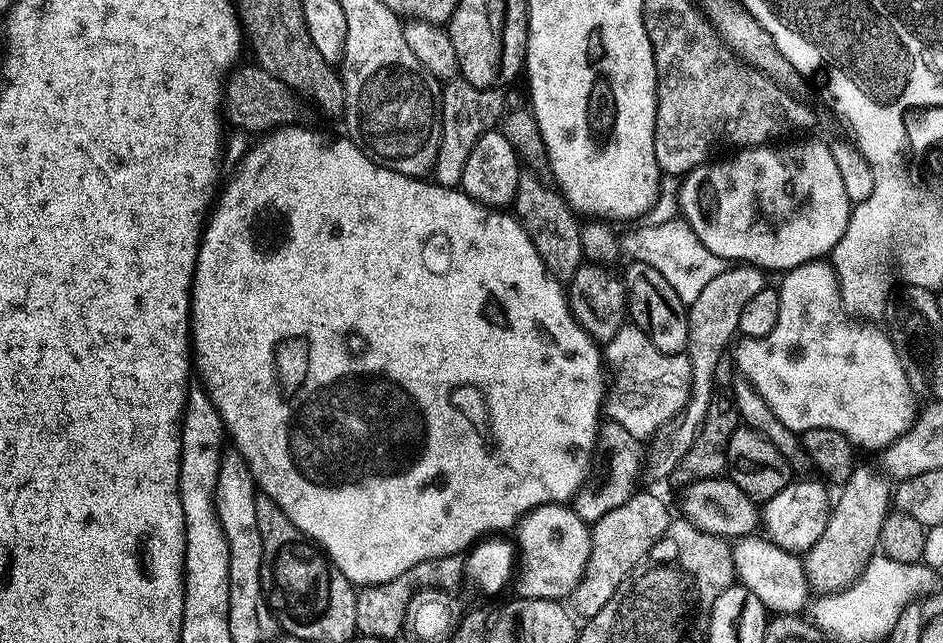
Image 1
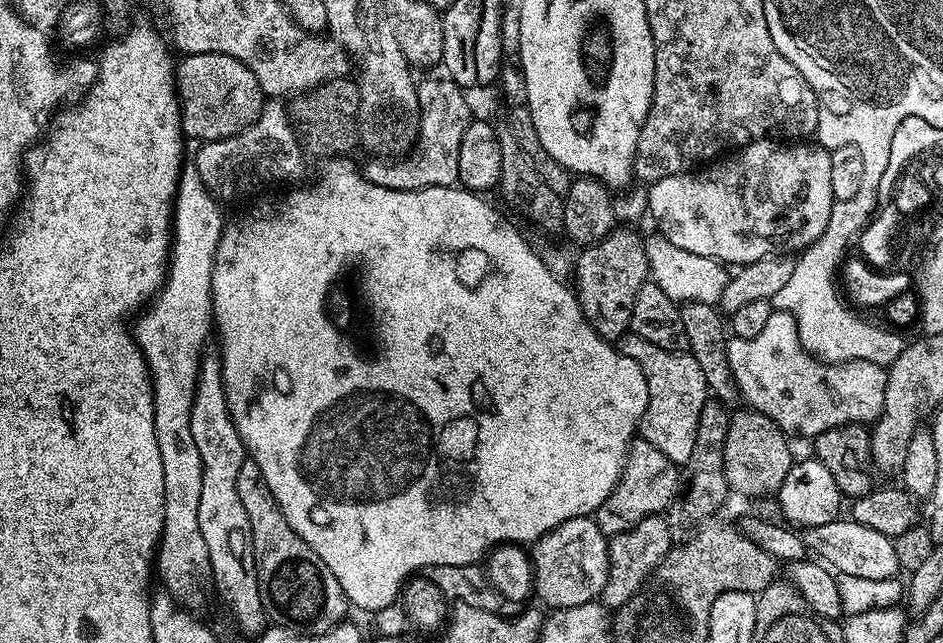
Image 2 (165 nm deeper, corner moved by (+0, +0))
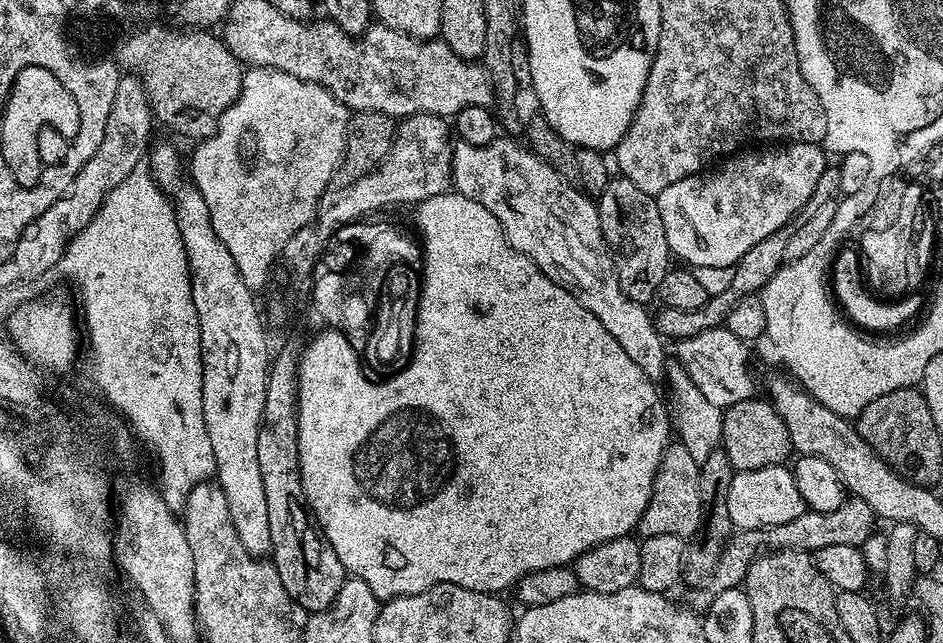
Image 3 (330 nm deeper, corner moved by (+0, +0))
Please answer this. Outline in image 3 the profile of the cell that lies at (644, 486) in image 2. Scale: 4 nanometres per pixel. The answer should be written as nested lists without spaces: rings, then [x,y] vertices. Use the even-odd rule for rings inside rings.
[[[679,442],[669,443],[662,454],[656,477],[652,483],[650,502],[638,525],[641,537],[658,534],[674,534],[679,540],[687,541],[700,531],[702,523],[702,501],[700,498],[700,464],[694,462],[690,450]]]

